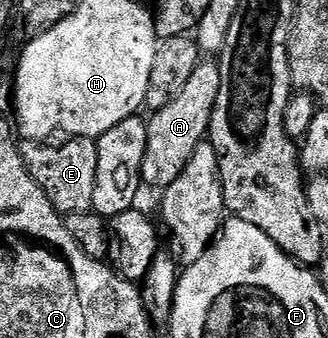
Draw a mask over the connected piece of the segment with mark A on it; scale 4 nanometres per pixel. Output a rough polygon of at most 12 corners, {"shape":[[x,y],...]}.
{"shape":[[201,60],[150,117],[145,186],[164,191],[209,136],[226,73]]}

